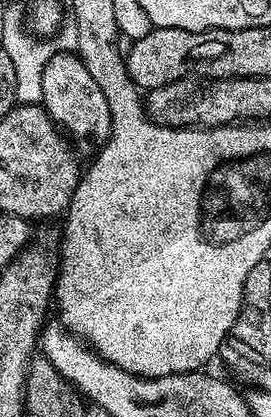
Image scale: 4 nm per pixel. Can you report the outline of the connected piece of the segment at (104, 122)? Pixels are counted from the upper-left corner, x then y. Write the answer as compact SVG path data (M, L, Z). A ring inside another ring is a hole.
M74 52L55 53L52 57L48 56L44 60L41 88L44 92L41 102L43 108L55 120L60 130L69 134L70 144L76 154L98 153L104 143L111 138L109 99L105 99L105 91L97 87L93 75L89 75L89 67L85 67L82 58Z

